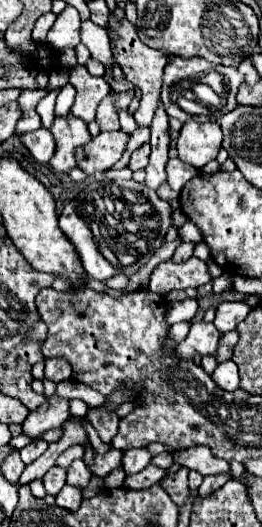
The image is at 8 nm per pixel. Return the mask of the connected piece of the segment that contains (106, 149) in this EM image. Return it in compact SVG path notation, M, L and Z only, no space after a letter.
M121 130L117 132L101 132L97 138L91 138L85 146L75 150L77 168L85 174L95 174L113 168L113 164L121 158L129 136Z

